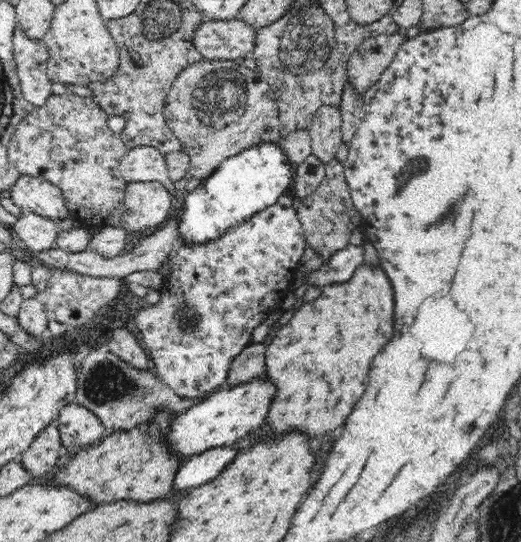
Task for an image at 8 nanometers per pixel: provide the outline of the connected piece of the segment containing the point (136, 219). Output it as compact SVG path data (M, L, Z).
M158 181L128 183L125 190L126 210L121 225L138 231L160 226L170 214L173 193Z

